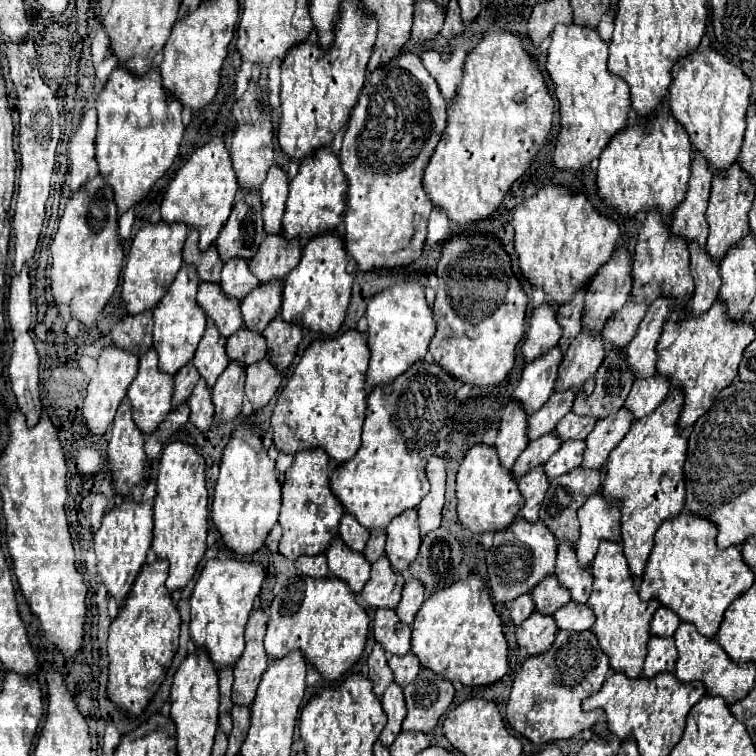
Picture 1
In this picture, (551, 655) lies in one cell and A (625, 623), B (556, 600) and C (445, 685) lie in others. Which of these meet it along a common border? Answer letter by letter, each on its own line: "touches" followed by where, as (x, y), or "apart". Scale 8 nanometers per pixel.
A: touches (602, 648)
B: apart
C: apart

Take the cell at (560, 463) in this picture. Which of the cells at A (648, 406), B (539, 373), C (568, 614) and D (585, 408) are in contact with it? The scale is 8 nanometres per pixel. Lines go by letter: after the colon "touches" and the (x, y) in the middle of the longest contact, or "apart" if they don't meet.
A: apart
B: apart
C: apart
D: apart

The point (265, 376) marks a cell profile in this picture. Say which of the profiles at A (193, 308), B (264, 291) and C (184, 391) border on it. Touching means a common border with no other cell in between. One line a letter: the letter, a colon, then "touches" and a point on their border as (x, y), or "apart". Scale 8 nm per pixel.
A: apart
B: apart
C: apart

